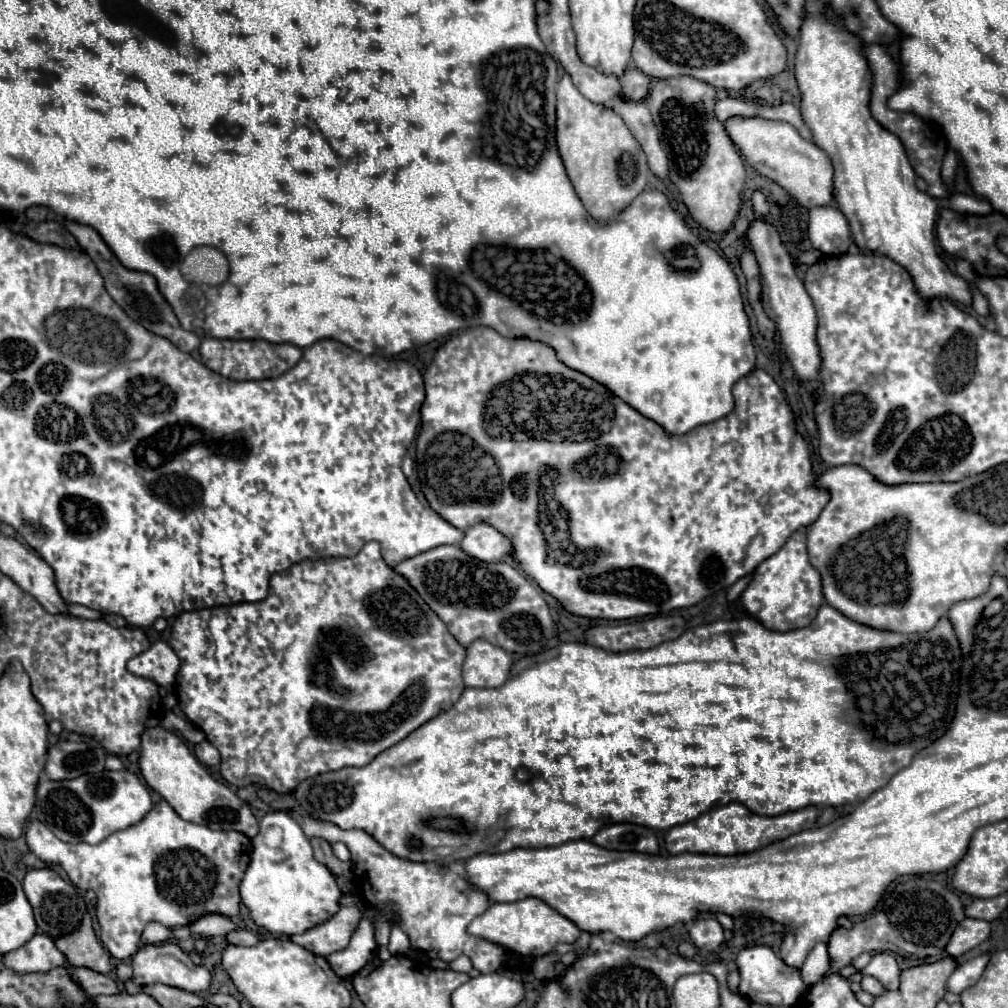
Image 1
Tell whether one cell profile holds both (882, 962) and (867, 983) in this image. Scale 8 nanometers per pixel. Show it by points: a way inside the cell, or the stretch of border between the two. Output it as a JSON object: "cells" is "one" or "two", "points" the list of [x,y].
{"cells":"two","points":[[863,976],[870,975],[871,977],[875,977],[875,979],[878,979],[885,986],[886,990]]}

